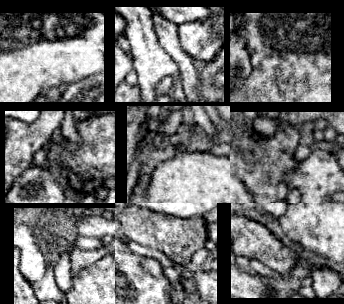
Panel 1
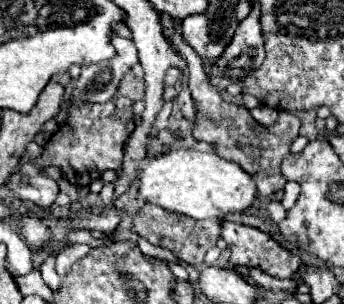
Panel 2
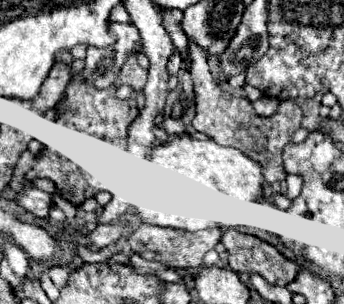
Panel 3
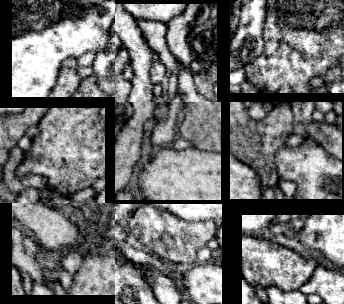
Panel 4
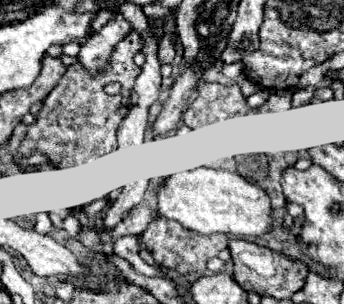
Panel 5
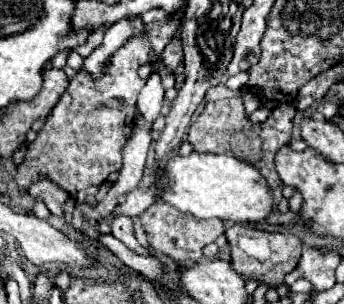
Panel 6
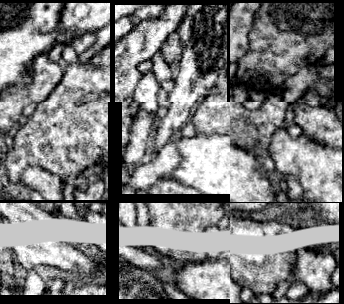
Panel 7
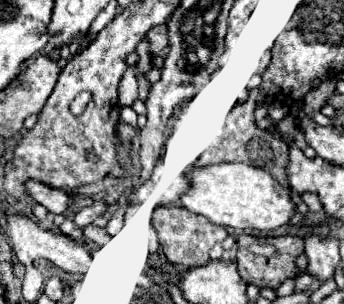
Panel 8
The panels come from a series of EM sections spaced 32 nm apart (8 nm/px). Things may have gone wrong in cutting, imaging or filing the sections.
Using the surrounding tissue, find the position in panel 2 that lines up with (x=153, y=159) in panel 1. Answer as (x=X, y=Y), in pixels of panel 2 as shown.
(x=141, y=155)

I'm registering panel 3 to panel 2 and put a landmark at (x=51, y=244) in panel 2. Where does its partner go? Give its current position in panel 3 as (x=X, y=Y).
(x=49, y=252)

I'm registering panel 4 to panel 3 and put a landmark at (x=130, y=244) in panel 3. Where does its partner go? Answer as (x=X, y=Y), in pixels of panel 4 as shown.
(x=128, y=226)

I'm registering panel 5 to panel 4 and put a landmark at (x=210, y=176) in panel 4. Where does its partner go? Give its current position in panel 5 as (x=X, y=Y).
(x=223, y=195)

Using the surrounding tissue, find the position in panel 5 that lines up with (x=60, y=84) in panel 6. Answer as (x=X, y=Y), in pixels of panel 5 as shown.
(x=56, y=70)

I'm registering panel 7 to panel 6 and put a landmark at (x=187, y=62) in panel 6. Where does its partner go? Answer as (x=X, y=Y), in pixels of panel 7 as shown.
(x=184, y=57)

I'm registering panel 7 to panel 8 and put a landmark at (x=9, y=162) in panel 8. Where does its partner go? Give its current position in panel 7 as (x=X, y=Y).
(x=9, y=151)

